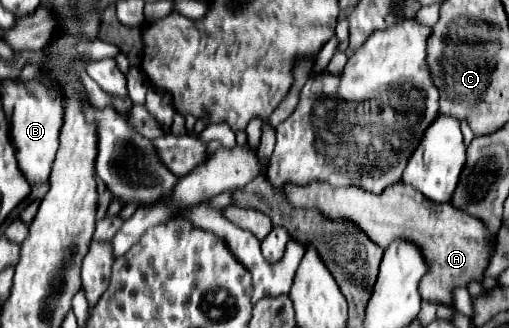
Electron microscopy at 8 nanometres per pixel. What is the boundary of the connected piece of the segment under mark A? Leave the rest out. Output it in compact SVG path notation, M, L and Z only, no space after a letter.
M403 181L389 185L383 193L371 193L359 185L349 185L335 189L329 183L307 183L293 185L287 183L281 187L287 201L293 207L313 207L319 209L329 219L341 219L355 223L373 243L381 249L387 249L395 239L405 239L419 243L419 249L427 263L427 273L419 281L419 291L425 301L451 305L451 289L465 287L469 281L483 279L483 267L491 253L491 235L483 223L469 213L453 207L451 203L435 203L423 193L415 191Z

